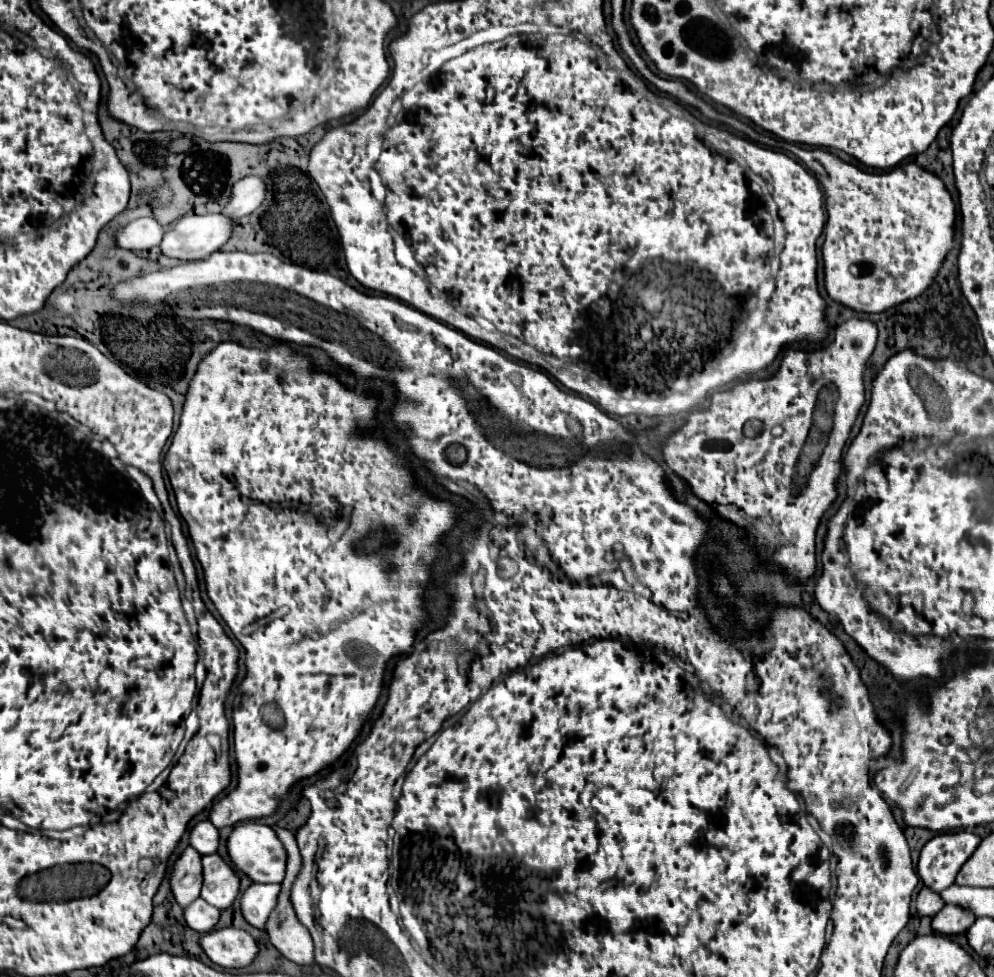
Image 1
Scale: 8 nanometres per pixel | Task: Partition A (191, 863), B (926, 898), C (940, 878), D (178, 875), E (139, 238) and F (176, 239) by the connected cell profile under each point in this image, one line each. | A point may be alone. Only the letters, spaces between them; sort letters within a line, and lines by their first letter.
A D
B
C
E
F

